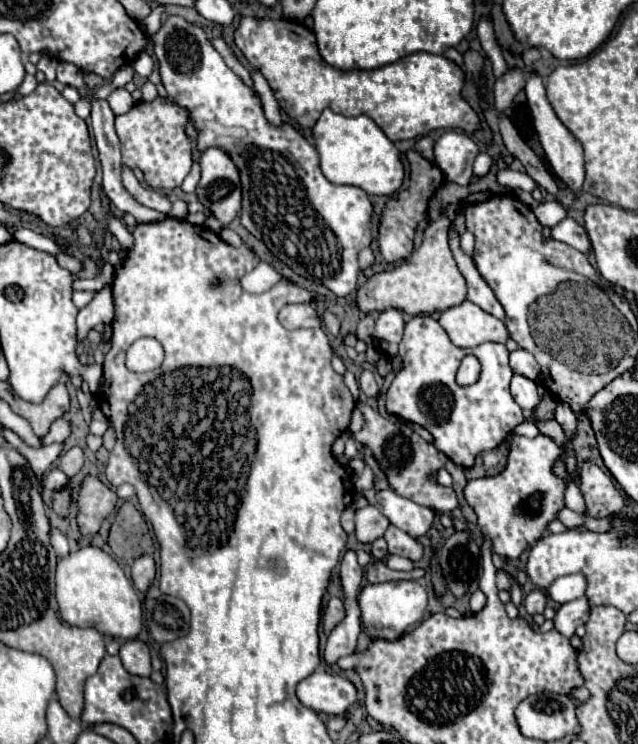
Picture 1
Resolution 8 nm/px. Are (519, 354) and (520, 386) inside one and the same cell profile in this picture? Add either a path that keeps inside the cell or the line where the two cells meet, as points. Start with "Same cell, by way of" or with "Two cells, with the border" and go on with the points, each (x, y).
Two cells, with the border (514, 373), (521, 374), (521, 376), (525, 376), (525, 378), (529, 378), (529, 380), (538, 382)

